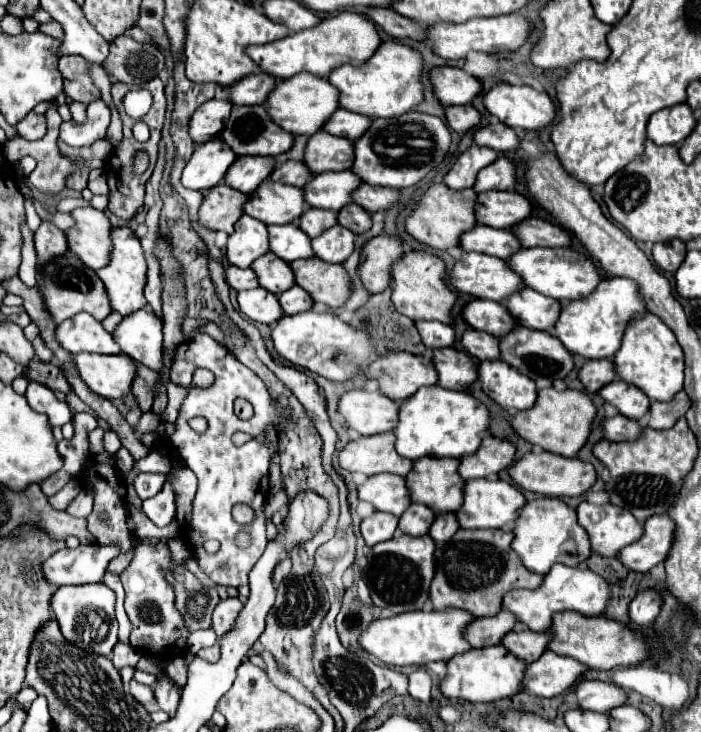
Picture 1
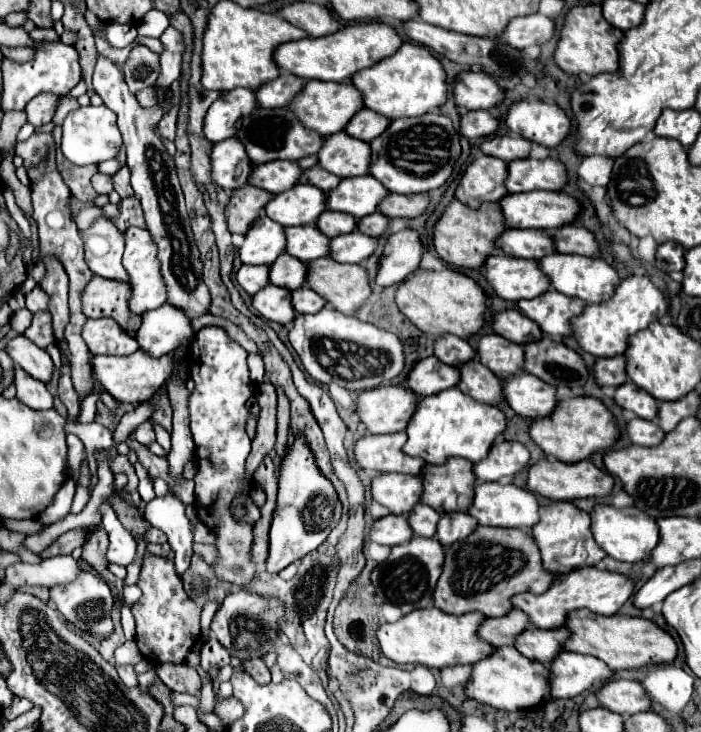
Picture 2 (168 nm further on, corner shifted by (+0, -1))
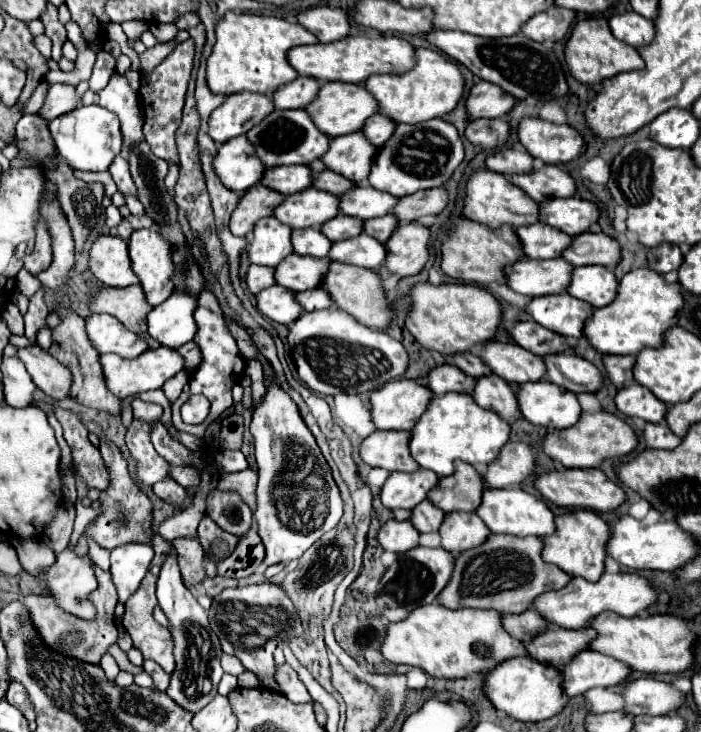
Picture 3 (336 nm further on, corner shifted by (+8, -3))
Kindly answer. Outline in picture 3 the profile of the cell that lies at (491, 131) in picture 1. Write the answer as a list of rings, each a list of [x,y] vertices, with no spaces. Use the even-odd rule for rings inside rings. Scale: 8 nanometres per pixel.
[[[505,148],[487,158],[487,168],[503,176],[511,176],[517,172],[533,172],[533,156],[523,150]]]

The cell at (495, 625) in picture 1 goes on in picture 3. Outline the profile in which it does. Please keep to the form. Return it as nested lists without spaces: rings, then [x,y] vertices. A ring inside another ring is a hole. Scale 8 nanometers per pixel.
[[[533,608],[521,614],[505,614],[503,626],[511,636],[517,636],[519,640],[525,642],[529,642],[531,638],[535,638],[537,634],[549,628],[549,624],[545,624],[545,620],[541,620],[541,616],[537,616],[537,610]]]

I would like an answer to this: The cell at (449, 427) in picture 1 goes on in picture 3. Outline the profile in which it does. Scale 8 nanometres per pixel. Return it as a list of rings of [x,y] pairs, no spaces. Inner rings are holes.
[[[449,392],[431,400],[429,408],[411,432],[411,456],[419,462],[419,466],[433,470],[439,476],[449,476],[455,472],[455,460],[469,464],[491,464],[497,460],[501,448],[509,440],[511,428],[493,410],[477,406],[469,394]]]

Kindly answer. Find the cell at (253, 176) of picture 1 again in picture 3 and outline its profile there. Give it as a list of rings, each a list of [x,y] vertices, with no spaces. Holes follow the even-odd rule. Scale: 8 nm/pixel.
[[[281,166],[269,168],[261,180],[267,188],[273,188],[285,196],[297,194],[313,184],[313,172],[309,166]]]

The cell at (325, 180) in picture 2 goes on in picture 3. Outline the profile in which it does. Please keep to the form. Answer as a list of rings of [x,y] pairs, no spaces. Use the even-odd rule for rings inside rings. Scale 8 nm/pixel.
[[[323,170],[321,174],[315,176],[315,182],[313,182],[315,188],[319,190],[325,190],[325,192],[331,192],[331,194],[345,194],[349,188],[353,188],[355,184],[351,180],[345,180],[341,174],[333,172],[333,170]]]

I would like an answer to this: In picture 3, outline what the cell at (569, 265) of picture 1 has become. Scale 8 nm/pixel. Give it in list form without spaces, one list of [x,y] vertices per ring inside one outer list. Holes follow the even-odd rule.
[[[579,266],[567,292],[589,302],[593,308],[609,306],[617,296],[617,278],[605,266]]]

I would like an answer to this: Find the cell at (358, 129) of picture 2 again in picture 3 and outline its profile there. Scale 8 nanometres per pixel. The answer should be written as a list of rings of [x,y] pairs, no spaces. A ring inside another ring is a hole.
[[[375,114],[371,116],[365,126],[363,126],[363,134],[371,140],[371,144],[375,144],[377,148],[381,148],[381,144],[385,144],[385,140],[389,140],[389,136],[393,134],[393,128],[397,124],[393,124],[393,120],[389,120],[387,116]]]

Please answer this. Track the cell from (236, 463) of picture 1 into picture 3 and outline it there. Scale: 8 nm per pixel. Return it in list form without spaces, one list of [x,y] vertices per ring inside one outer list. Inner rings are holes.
[[[199,306],[199,308],[195,310],[195,320],[197,320],[197,326],[199,326],[199,330],[197,330],[197,334],[195,334],[195,342],[197,342],[197,346],[201,348],[203,364],[193,372],[193,376],[191,376],[191,380],[189,380],[189,394],[203,394],[203,396],[211,402],[211,412],[209,412],[209,416],[205,418],[205,422],[193,426],[193,424],[185,424],[185,422],[181,420],[181,414],[179,414],[181,404],[183,404],[183,400],[187,400],[187,396],[181,396],[177,402],[173,402],[171,410],[173,410],[173,424],[175,424],[177,430],[189,432],[189,434],[193,434],[193,436],[197,436],[197,438],[203,438],[205,428],[207,428],[215,418],[219,418],[219,416],[225,412],[225,408],[233,406],[231,388],[233,388],[235,382],[239,382],[239,380],[243,378],[243,374],[245,374],[245,372],[243,372],[243,370],[245,370],[245,360],[239,356],[237,342],[235,342],[233,334],[229,332],[223,314],[215,314],[215,312],[211,312],[209,308]]]

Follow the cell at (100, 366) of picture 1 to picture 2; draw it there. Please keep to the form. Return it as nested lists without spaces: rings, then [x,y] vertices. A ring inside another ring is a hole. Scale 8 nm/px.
[[[133,352],[129,356],[91,356],[91,366],[95,380],[107,390],[117,402],[141,404],[147,402],[157,388],[161,388],[171,372],[171,358],[165,354],[161,358],[149,358],[147,354]]]

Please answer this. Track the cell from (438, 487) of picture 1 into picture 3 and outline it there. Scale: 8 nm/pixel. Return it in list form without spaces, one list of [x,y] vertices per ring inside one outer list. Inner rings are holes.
[[[457,462],[455,474],[441,478],[437,488],[429,492],[429,500],[447,514],[453,510],[475,512],[481,506],[483,490],[483,476],[471,464]]]

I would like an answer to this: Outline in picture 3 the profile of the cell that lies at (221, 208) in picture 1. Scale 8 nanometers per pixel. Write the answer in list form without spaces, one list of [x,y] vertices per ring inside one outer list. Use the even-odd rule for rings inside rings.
[[[255,184],[251,190],[243,194],[239,200],[237,210],[231,214],[229,228],[235,236],[247,236],[253,230],[253,224],[257,220],[271,216],[273,210],[285,200],[279,192],[273,192],[271,188],[265,188],[263,184]]]

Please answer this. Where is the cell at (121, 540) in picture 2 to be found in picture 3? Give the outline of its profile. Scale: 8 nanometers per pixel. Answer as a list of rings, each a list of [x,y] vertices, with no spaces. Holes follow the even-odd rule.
[[[123,544],[110,552],[110,574],[121,604],[139,588],[151,560],[153,548],[149,544]]]

